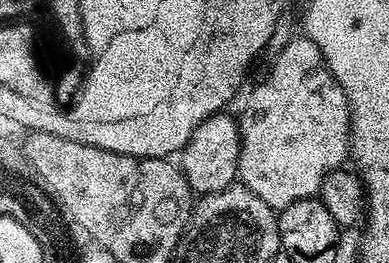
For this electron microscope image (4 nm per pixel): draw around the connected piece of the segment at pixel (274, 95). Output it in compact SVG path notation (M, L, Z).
M309 39L284 51L268 83L242 107L238 122L239 182L273 209L319 196L324 178L349 162L352 111L318 45Z

